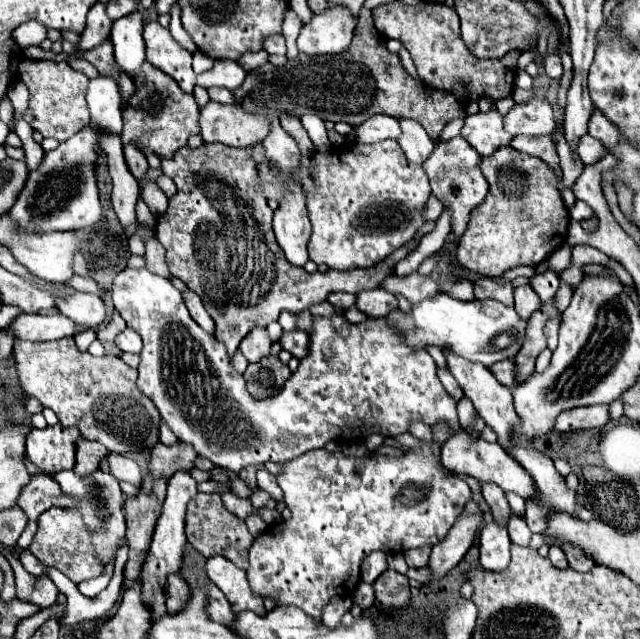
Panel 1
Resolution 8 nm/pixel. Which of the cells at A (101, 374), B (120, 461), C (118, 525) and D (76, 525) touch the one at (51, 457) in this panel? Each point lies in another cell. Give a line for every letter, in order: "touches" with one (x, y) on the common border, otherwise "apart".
A: touches (71, 426)
B: apart
C: touches (60, 470)
D: apart

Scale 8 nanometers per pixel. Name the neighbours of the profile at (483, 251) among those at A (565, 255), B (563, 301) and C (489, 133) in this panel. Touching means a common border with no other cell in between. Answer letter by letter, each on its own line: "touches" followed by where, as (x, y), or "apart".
A: touches (555, 250)
B: apart
C: touches (494, 152)

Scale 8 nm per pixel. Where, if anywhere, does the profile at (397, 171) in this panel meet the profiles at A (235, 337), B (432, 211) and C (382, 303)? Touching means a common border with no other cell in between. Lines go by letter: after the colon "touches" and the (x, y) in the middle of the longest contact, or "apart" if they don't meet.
A: touches (370, 266)
B: touches (424, 208)
C: apart

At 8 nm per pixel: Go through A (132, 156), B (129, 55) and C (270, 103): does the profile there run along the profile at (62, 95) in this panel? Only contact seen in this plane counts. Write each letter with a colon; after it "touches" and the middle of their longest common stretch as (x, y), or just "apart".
A: apart
B: apart
C: apart

